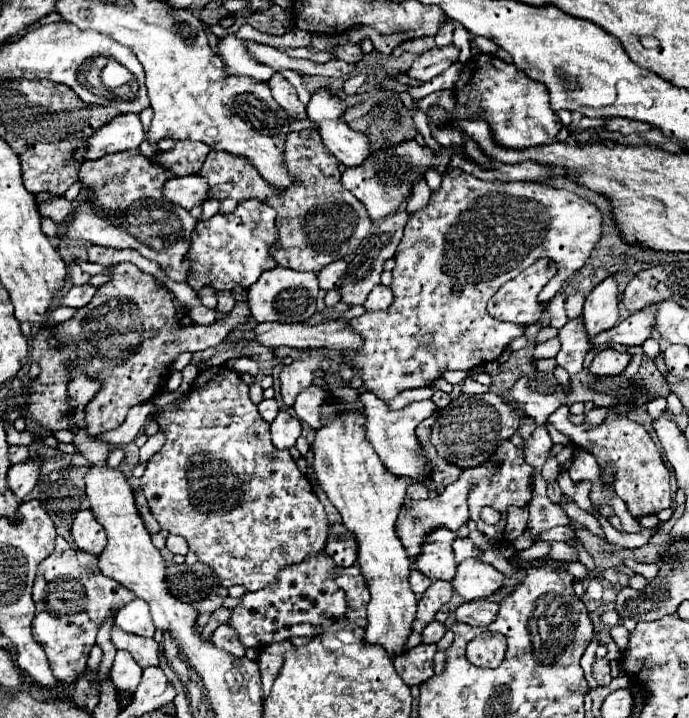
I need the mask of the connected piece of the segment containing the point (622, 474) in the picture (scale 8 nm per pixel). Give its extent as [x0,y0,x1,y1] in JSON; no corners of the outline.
[548,405,672,518]

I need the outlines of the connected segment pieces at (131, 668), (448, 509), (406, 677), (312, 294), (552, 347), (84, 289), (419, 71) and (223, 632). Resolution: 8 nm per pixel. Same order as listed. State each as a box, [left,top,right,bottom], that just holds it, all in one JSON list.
[[110,650,142,692],[396,460,498,558],[394,644,436,686],[248,266,318,322],[532,338,560,360],[60,284,96,308],[406,44,458,82],[210,624,244,656]]

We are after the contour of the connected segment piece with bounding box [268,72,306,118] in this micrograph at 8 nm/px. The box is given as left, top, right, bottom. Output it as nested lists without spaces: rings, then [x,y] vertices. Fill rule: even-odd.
[[[276,72],[268,80],[268,86],[270,86],[272,94],[274,94],[274,100],[282,108],[286,108],[294,118],[306,118],[306,110],[304,110],[304,104],[300,104],[300,100],[298,100],[296,88],[280,72]]]

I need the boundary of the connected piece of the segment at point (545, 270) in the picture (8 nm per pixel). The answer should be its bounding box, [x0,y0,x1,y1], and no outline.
[488,260,558,326]

